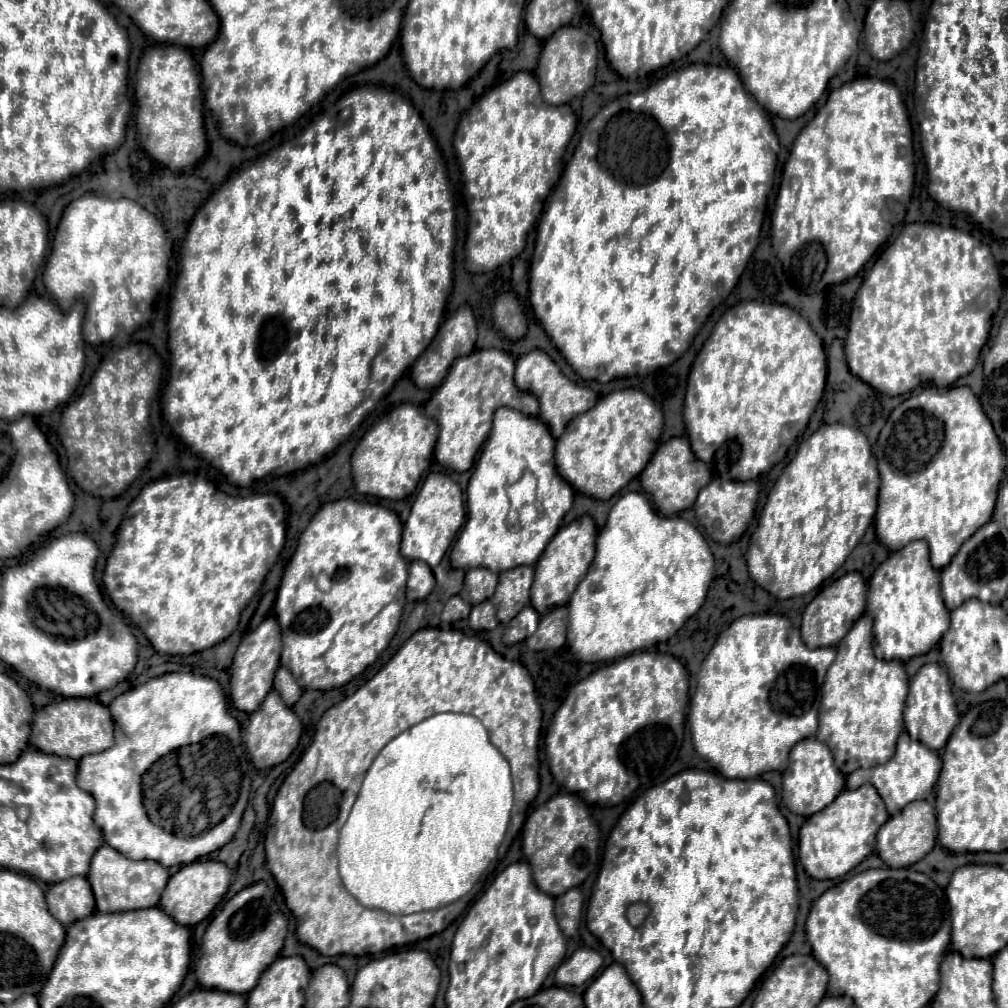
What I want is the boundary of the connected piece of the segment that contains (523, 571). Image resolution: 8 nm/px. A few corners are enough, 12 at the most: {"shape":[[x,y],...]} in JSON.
{"shape":[[534,567],[500,573],[492,603],[506,625],[530,601]]}

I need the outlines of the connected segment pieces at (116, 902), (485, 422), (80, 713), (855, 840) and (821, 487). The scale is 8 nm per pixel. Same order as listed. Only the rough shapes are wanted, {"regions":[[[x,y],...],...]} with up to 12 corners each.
{"regions":[[[108,845],[88,881],[100,913],[156,907],[170,873]],[[500,349],[456,359],[424,409],[436,461],[468,471],[498,407],[538,417]],[[65,698],[34,713],[30,743],[82,759],[112,745],[106,705]],[[844,789],[800,829],[800,863],[836,879],[888,821],[872,789]],[[822,425],[758,517],[752,579],[822,586],[873,523],[866,435]]]}

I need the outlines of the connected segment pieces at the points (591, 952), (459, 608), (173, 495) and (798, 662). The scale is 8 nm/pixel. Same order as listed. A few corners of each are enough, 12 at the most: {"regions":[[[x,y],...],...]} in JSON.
{"regions":[[[578,948],[558,969],[558,985],[582,985],[602,967],[596,950]],[[454,595],[448,599],[442,619],[466,619],[472,605]],[[197,474],[130,503],[102,581],[158,653],[222,643],[284,503]],[[736,619],[698,673],[696,753],[728,779],[784,771],[816,735],[834,647]]]}

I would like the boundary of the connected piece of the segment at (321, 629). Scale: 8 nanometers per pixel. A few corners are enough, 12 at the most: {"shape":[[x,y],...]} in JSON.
{"shape":[[322,505],[274,605],[280,665],[342,687],[388,647],[408,561],[394,511]]}

